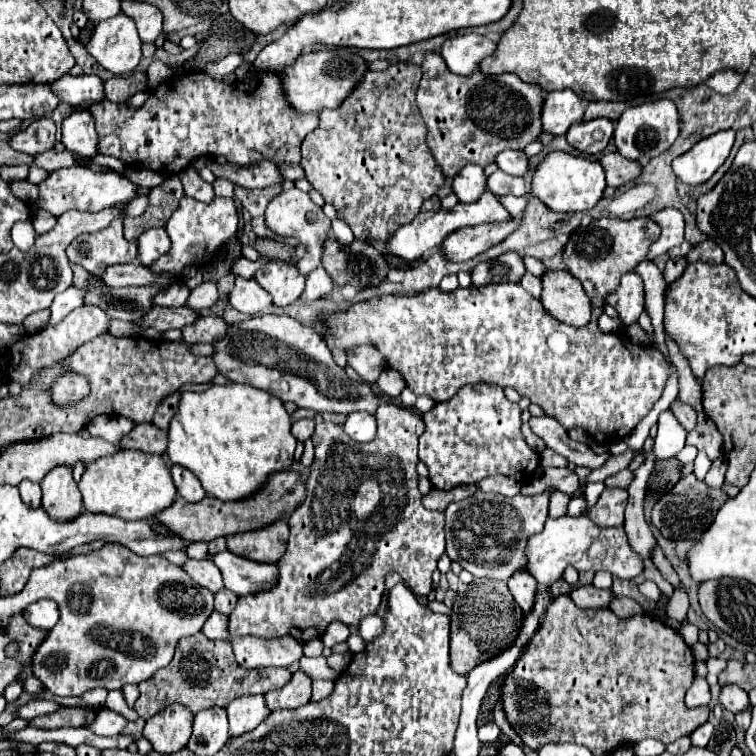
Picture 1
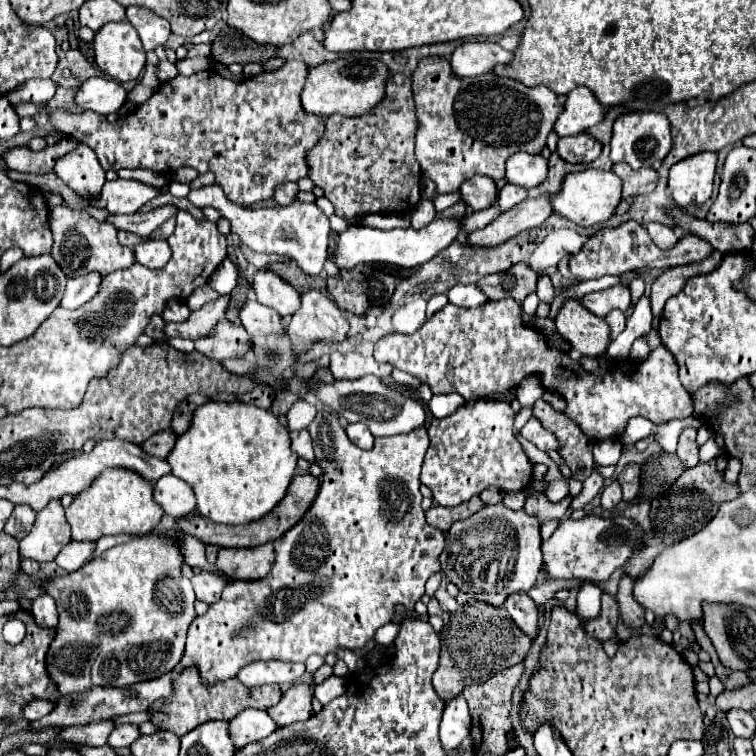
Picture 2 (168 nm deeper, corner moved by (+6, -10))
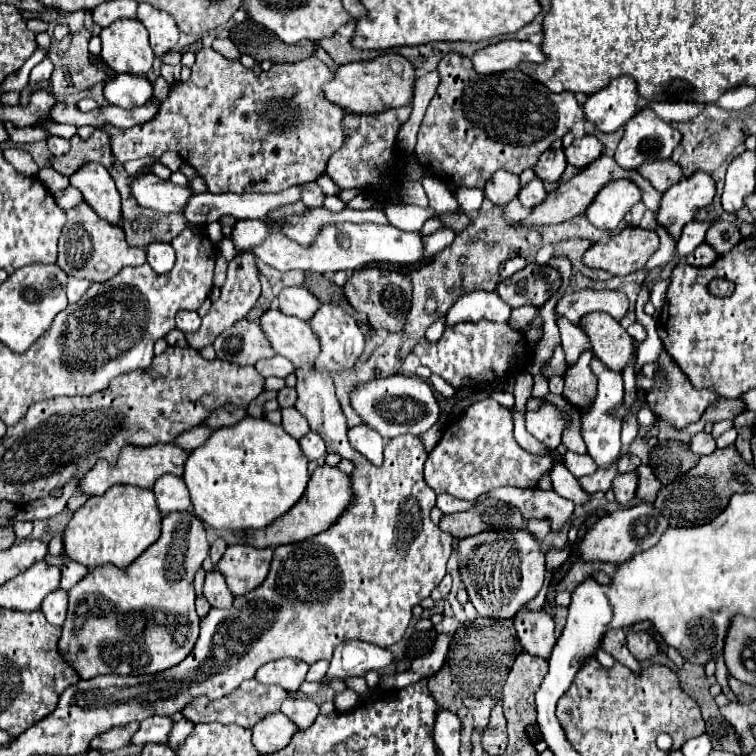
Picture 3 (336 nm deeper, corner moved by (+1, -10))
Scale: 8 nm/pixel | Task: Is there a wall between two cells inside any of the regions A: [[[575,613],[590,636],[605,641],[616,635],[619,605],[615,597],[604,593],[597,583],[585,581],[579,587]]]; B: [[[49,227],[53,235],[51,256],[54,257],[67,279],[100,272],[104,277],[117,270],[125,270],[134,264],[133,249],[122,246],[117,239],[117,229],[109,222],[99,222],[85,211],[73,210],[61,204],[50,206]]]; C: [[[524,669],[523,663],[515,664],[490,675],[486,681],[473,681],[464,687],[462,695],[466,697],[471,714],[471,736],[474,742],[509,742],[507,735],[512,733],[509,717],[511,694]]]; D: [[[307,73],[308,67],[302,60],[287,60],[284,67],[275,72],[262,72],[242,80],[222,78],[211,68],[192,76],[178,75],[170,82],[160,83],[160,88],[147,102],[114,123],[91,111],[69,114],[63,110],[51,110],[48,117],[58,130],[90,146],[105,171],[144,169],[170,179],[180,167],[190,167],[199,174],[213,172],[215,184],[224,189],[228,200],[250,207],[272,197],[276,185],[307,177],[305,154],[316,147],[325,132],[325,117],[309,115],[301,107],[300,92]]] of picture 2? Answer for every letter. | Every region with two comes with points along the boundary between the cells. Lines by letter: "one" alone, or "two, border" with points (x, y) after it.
A: two, border (604, 593), (600, 597), (600, 609), (597, 616), (583, 621)
B: one
C: one
D: one

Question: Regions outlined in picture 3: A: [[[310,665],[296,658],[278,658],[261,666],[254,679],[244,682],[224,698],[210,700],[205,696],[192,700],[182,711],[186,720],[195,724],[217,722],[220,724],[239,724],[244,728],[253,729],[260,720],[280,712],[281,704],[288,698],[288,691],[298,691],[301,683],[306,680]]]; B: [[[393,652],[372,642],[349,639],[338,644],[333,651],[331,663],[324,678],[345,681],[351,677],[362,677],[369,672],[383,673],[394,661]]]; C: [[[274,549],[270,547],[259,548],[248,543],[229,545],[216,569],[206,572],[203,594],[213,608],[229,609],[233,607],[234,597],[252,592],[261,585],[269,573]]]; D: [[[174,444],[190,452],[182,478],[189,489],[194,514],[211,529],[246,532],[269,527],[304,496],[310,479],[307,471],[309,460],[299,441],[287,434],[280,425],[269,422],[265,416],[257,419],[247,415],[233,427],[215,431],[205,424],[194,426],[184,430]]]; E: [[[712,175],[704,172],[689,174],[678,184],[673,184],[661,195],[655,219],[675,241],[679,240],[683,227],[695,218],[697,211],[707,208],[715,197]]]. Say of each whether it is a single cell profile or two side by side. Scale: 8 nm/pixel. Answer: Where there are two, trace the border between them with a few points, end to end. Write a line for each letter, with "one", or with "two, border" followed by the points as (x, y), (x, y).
A: two, border (254, 679), (260, 683), (280, 685), (287, 691)
B: one
C: two, border (215, 569), (224, 578), (226, 586), (234, 596)
D: two, border (214, 431), (202, 445), (196, 447), (190, 453)
E: one

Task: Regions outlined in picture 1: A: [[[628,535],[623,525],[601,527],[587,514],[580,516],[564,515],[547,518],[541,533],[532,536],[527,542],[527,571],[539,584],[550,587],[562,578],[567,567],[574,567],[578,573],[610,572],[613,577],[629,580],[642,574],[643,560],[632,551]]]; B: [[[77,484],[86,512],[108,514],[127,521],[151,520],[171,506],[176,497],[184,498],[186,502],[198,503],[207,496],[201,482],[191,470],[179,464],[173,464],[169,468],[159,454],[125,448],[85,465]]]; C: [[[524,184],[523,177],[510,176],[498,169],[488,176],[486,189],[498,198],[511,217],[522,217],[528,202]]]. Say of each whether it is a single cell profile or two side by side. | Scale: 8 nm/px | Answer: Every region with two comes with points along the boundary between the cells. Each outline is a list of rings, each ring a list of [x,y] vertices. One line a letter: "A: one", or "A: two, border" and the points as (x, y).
A: one
B: two, border (169, 468), (172, 482), (177, 496)
C: two, border (526, 195), (503, 194), (496, 196)

